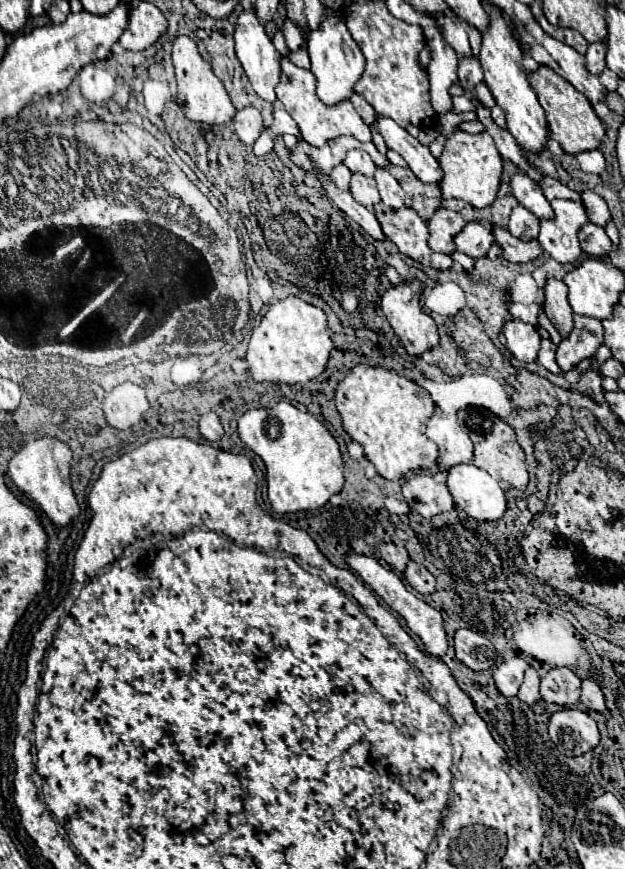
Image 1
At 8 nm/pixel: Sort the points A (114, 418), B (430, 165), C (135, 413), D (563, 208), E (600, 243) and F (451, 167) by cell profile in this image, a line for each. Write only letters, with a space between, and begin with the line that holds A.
A C
B
D
E
F

